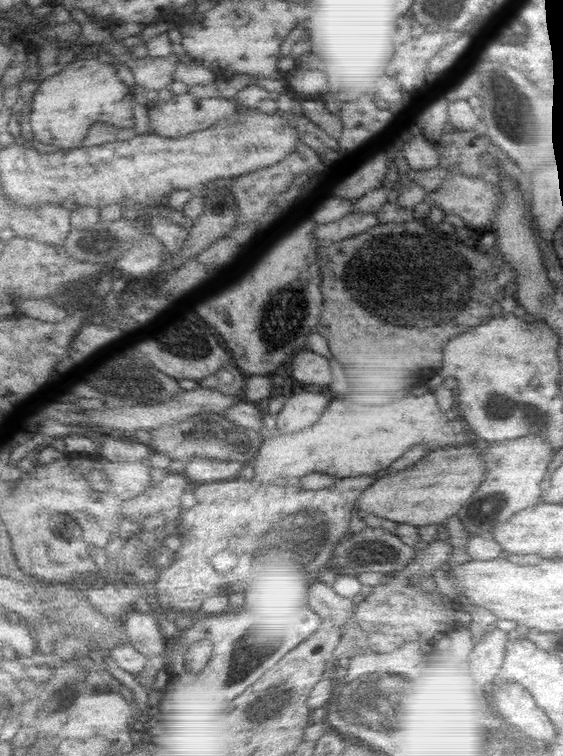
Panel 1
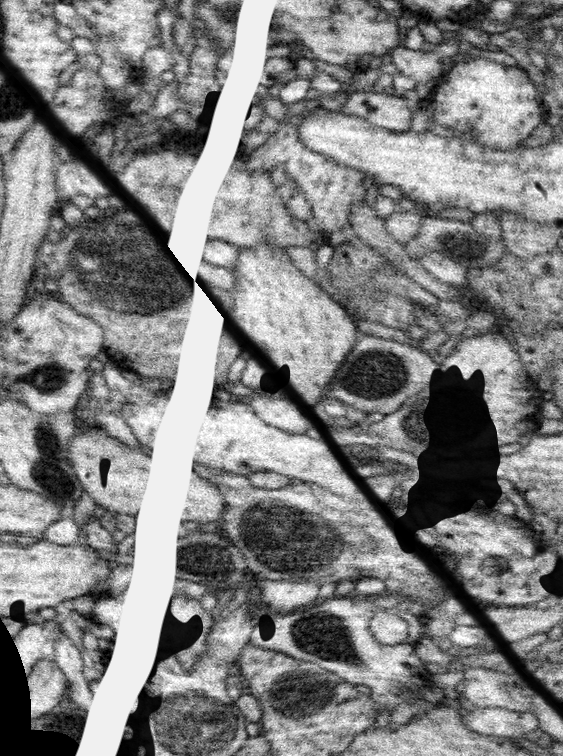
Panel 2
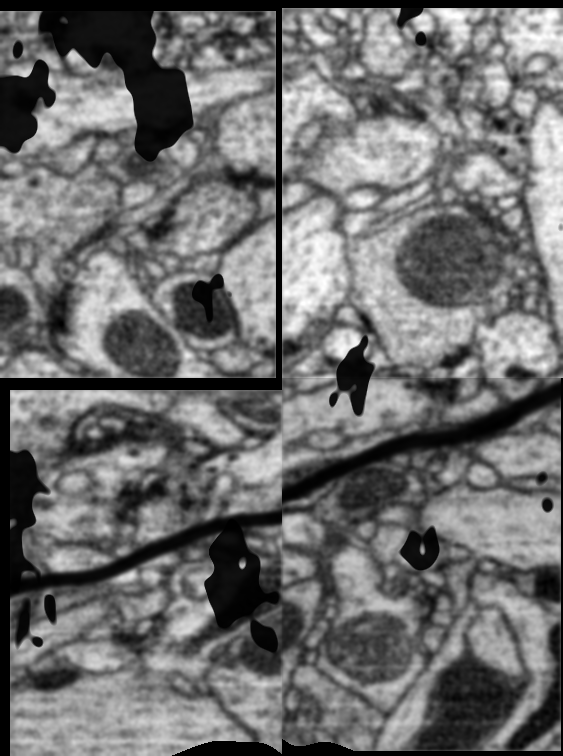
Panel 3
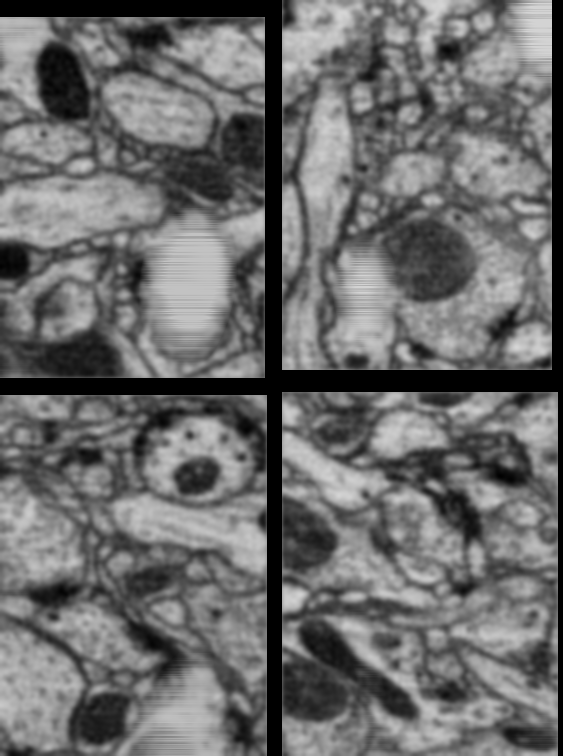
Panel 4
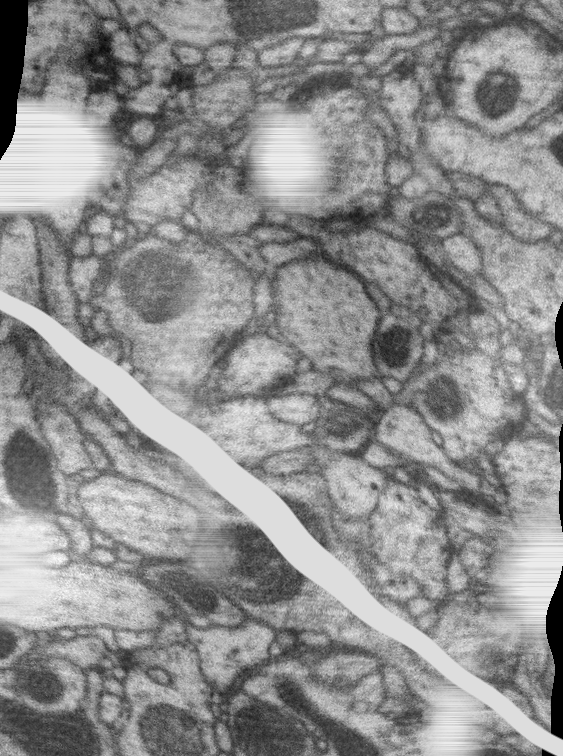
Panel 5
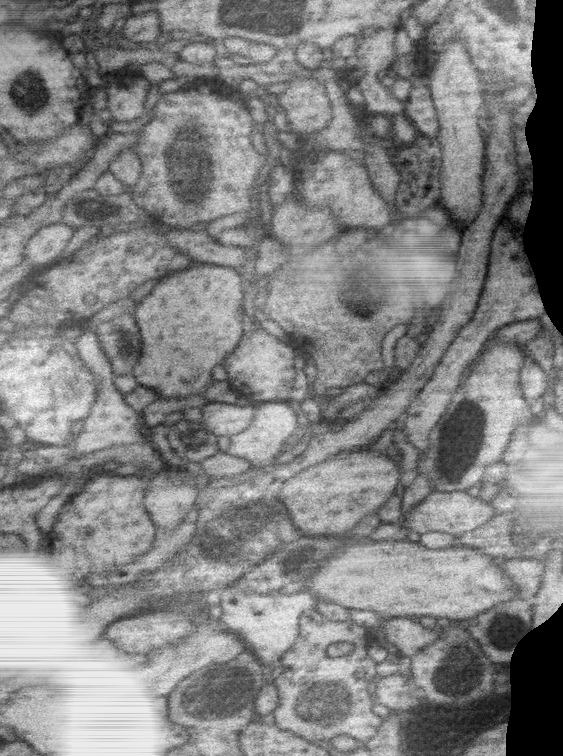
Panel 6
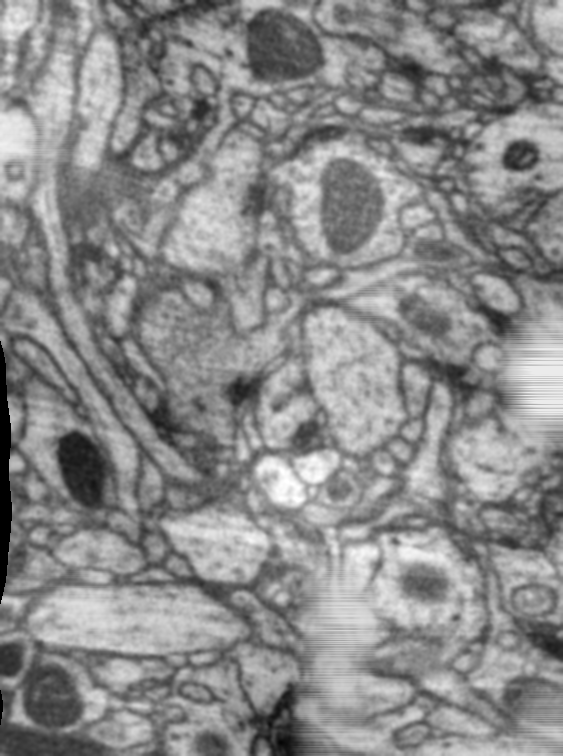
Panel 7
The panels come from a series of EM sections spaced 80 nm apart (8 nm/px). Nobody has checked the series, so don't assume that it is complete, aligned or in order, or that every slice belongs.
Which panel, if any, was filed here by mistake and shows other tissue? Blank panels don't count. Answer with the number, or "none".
none

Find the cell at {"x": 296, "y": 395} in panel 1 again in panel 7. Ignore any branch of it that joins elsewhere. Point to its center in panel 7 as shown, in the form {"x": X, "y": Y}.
{"x": 317, "y": 466}

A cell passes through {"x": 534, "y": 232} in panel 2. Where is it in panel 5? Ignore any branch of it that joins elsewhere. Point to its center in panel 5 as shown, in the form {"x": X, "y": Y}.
{"x": 514, "y": 217}

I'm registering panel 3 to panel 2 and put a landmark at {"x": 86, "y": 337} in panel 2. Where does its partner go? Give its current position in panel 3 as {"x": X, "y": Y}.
{"x": 490, "y": 336}

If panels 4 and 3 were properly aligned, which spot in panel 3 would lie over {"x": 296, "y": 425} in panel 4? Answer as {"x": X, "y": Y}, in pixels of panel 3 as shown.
{"x": 296, "y": 391}

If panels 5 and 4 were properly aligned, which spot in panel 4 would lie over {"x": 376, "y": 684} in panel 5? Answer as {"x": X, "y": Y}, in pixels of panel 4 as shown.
{"x": 420, "y": 645}

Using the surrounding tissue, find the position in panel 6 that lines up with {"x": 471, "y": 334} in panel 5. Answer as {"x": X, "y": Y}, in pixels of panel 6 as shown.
{"x": 39, "y": 311}

